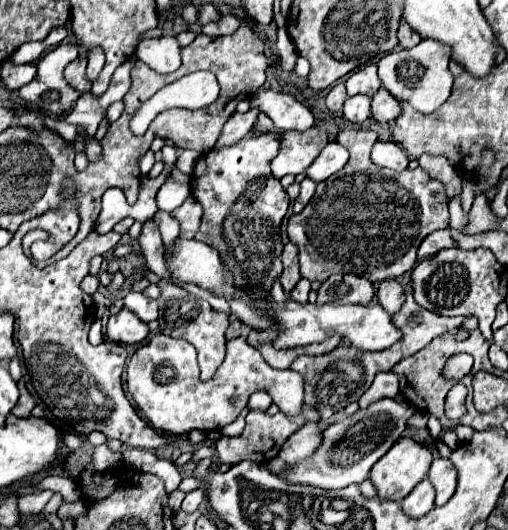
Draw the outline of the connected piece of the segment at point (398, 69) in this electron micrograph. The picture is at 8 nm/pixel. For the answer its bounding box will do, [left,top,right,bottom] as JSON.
[379,39,453,113]

